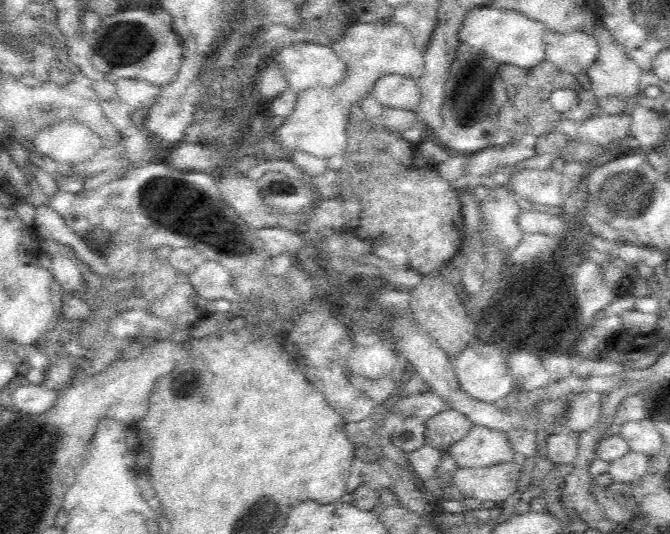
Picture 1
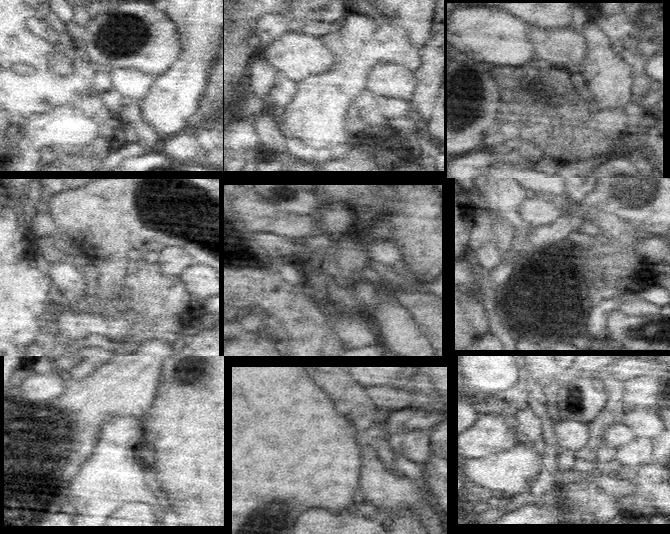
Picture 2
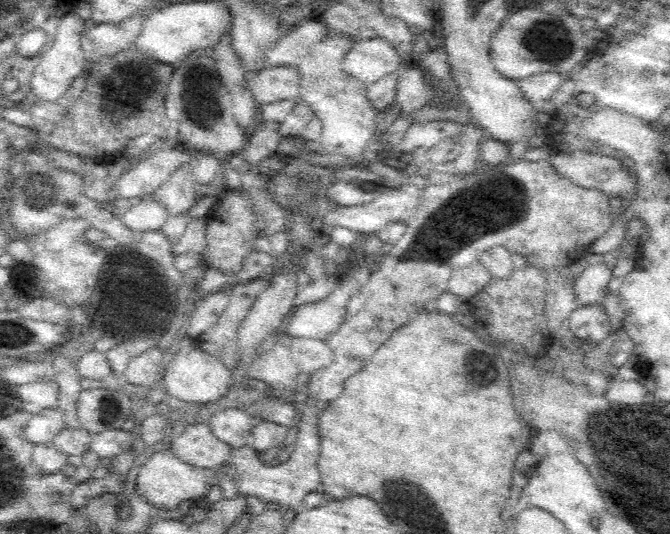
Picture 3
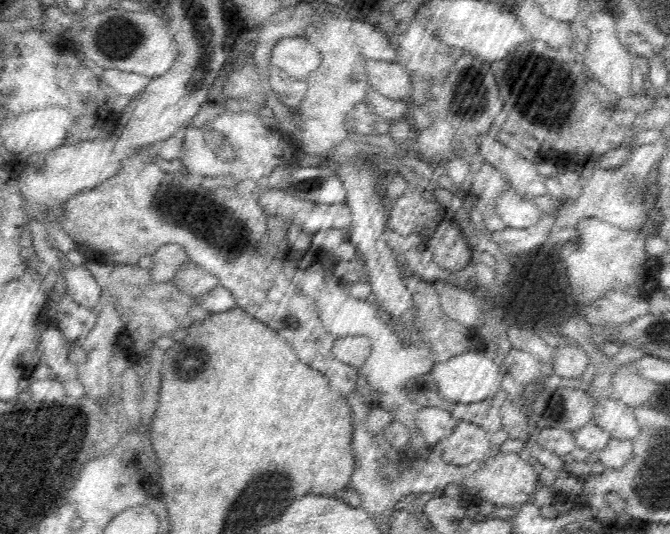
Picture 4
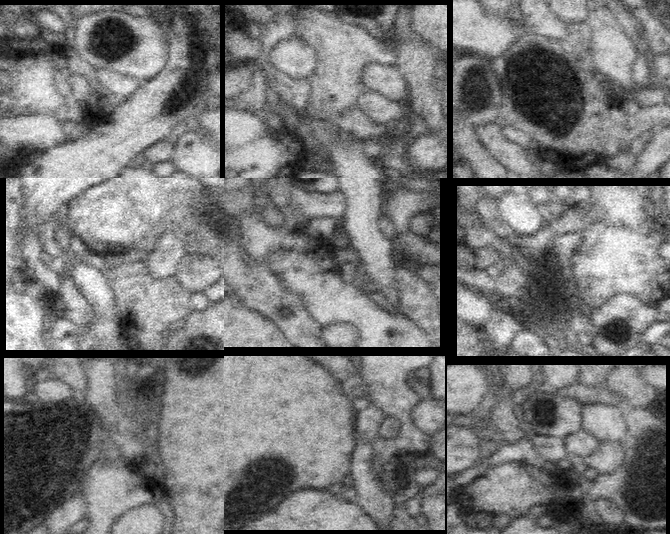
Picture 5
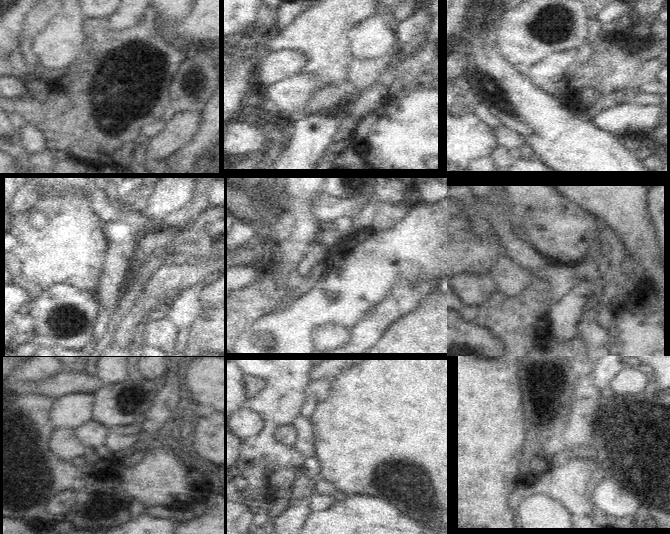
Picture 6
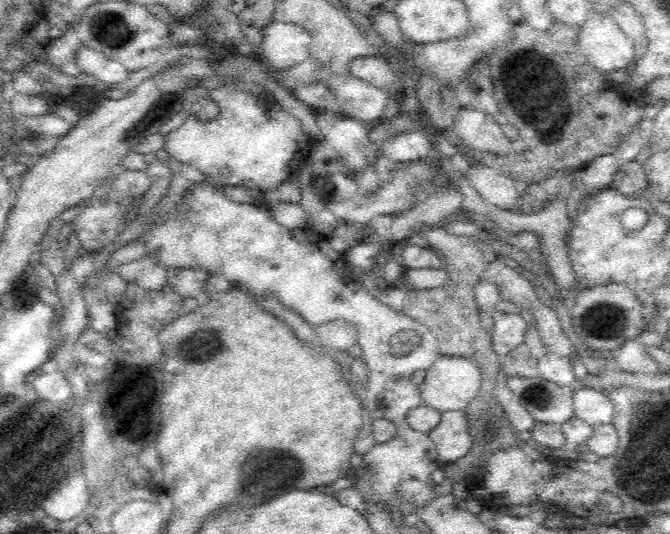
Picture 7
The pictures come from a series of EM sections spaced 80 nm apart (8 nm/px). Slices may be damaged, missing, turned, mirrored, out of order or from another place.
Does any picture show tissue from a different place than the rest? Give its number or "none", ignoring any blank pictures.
none

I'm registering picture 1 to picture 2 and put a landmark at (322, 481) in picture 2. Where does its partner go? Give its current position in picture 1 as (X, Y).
(314, 471)

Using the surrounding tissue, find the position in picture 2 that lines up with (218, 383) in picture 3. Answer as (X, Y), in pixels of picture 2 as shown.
(462, 373)

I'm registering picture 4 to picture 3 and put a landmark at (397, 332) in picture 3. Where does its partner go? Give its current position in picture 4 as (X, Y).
(272, 332)

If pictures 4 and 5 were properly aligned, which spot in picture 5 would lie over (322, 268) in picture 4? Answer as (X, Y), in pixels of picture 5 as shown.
(315, 259)

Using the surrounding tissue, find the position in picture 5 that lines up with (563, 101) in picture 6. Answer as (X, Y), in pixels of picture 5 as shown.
(98, 113)

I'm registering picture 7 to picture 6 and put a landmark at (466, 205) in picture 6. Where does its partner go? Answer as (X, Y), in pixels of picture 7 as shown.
(196, 198)

